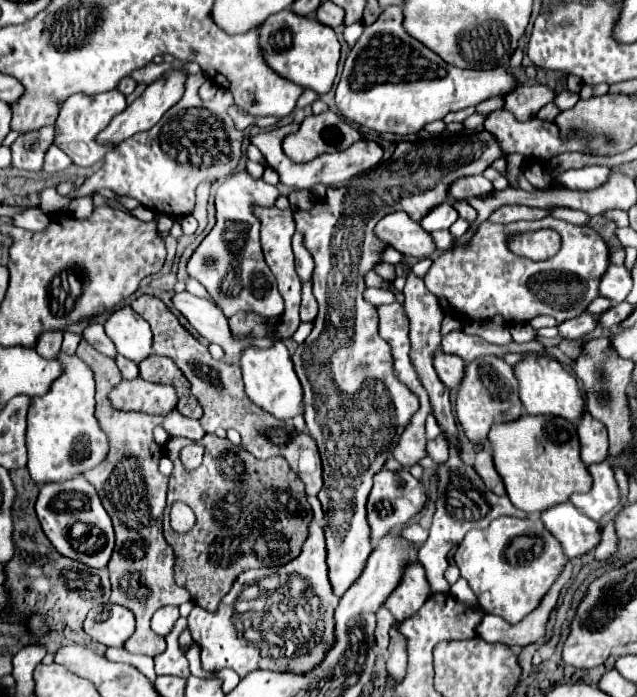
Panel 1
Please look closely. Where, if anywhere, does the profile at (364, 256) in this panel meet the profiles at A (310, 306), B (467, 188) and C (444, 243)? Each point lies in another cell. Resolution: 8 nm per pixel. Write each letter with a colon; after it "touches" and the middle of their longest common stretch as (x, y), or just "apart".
A: touches (315, 300)
B: touches (460, 178)
C: apart

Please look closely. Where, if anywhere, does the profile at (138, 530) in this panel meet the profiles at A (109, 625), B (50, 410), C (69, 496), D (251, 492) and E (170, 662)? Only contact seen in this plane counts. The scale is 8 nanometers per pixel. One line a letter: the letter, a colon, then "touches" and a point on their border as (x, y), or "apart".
A: touches (132, 615)
B: touches (94, 411)
C: touches (100, 501)
D: touches (163, 535)
E: touches (165, 647)

